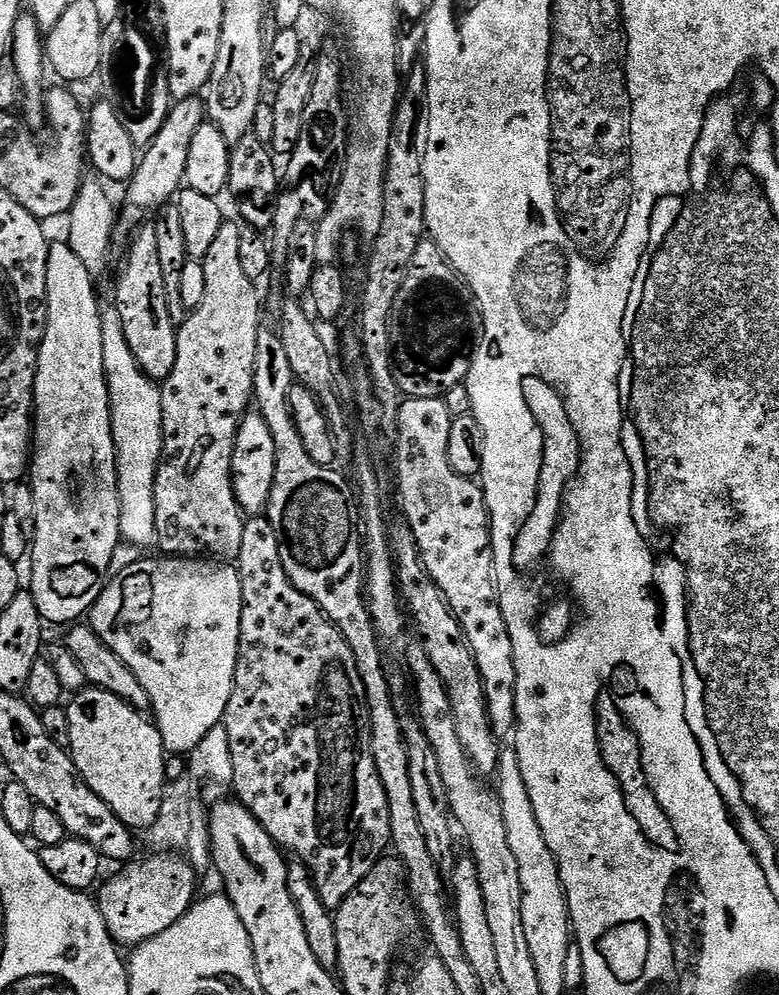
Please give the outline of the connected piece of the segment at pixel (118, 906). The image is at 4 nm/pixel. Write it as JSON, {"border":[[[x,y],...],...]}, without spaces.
{"border":[[[150,854],[145,860],[133,859],[125,863],[124,868],[117,876],[112,876],[108,881],[105,879],[99,885],[100,900],[98,899],[98,910],[110,930],[112,939],[117,945],[135,946],[162,934],[162,930],[170,930],[178,918],[182,918],[192,907],[197,899],[196,874],[189,861],[180,854]]]}

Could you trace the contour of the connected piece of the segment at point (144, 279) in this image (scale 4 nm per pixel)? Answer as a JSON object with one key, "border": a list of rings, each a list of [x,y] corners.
{"border":[[[144,227],[135,229],[136,237],[128,248],[128,261],[116,284],[114,307],[118,310],[118,318],[122,318],[122,330],[126,334],[126,342],[130,342],[130,350],[134,350],[134,358],[138,358],[138,364],[151,380],[162,382],[170,374],[170,370],[174,370],[174,358],[178,358],[178,326],[170,318],[170,310],[166,306],[166,282],[162,282],[162,266],[158,262],[158,234],[155,227]]]}

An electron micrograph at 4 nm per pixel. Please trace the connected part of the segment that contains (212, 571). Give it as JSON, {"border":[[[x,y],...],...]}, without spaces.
{"border":[[[156,554],[153,560],[142,558],[138,562],[134,562],[122,574],[118,574],[117,577],[109,579],[105,583],[102,594],[93,602],[90,609],[90,617],[92,616],[90,627],[100,641],[106,646],[110,646],[110,650],[114,650],[114,654],[118,654],[118,658],[122,658],[122,662],[126,662],[126,666],[130,666],[130,670],[134,670],[134,678],[138,678],[138,682],[142,682],[143,688],[146,689],[146,694],[150,694],[151,715],[154,717],[156,727],[165,734],[192,732],[191,739],[197,742],[208,731],[222,724],[224,711],[230,702],[230,694],[234,690],[234,678],[236,677],[243,609],[242,582],[238,570],[231,563],[221,562],[215,558],[189,558]]]}

